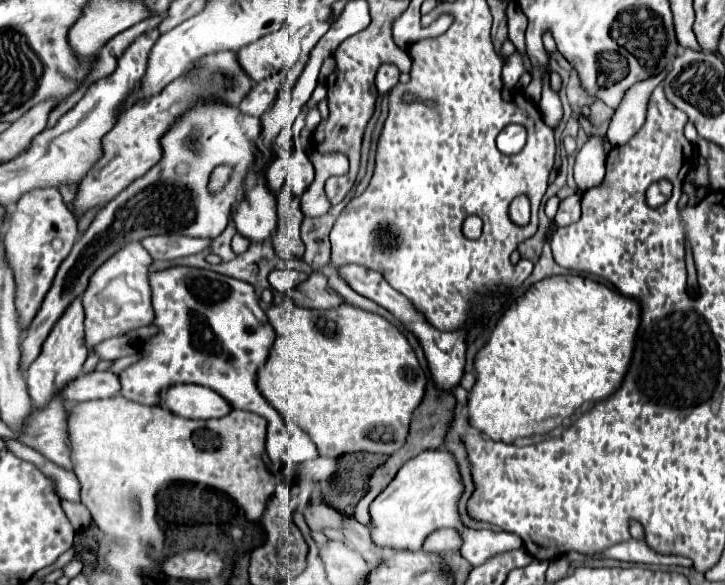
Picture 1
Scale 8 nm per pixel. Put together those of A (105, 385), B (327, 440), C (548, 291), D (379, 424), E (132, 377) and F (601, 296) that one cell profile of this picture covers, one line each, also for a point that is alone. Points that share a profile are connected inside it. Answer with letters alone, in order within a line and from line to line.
A
B D
C F
E

